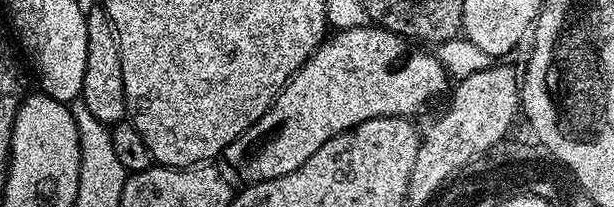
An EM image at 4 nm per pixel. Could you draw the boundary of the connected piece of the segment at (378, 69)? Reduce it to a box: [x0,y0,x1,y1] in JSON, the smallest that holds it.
[224,26,448,185]

